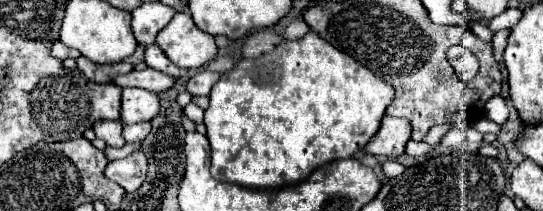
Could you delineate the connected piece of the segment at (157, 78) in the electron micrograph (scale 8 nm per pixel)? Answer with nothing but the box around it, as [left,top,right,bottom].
[112,68,176,92]

